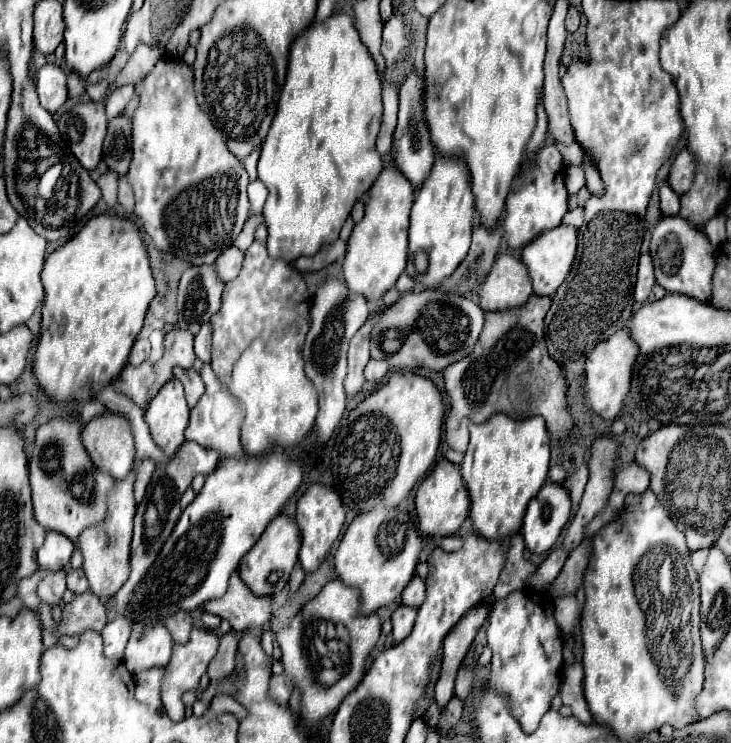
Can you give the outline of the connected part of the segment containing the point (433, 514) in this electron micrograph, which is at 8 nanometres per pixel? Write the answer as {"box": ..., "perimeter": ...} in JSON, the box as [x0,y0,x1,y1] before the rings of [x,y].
{"box":[416,460,470,536],"perimeter":[[[440,460],[416,490],[418,528],[428,536],[454,536],[470,510],[468,488],[460,476],[460,468],[448,460]]]}

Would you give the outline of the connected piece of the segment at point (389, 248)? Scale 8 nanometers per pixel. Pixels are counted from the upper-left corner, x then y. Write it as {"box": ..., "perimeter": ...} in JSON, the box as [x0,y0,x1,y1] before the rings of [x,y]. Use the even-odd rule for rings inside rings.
{"box":[342,164,414,300],"perimeter":[[[384,164],[380,176],[368,190],[364,218],[354,226],[348,238],[342,272],[350,292],[358,292],[364,298],[378,300],[386,290],[390,290],[396,284],[398,276],[406,268],[408,258],[406,224],[412,202],[414,202],[414,186],[406,180],[406,176],[402,176],[402,172],[394,164]]]}

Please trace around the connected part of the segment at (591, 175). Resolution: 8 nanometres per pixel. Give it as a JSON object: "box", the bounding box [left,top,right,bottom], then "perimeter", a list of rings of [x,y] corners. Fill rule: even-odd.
{"box":[586,168,604,194],"perimeter":[[[588,168],[586,170],[586,186],[588,186],[588,190],[592,194],[602,194],[604,192],[602,190],[602,178],[600,178],[600,174],[598,174],[596,168]]]}

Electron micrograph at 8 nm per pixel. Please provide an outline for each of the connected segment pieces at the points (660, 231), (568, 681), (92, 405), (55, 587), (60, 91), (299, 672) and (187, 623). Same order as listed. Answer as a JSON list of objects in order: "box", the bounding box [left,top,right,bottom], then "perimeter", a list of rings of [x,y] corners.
[{"box":[650,216,714,302],"perimeter":[[[662,216],[652,228],[650,256],[656,284],[666,292],[684,294],[702,302],[710,300],[710,280],[714,274],[714,248],[706,236],[682,216]]]},{"box":[560,662,592,724],"perimeter":[[[576,662],[564,670],[564,682],[560,688],[562,704],[572,708],[572,716],[582,724],[592,724],[592,716],[586,708],[586,700],[582,694],[582,664]]]},{"box":[80,402,106,424],"perimeter":[[[84,402],[82,408],[80,408],[80,420],[82,420],[82,424],[90,422],[94,416],[102,414],[104,410],[106,410],[104,404],[98,404],[98,402]]]},{"box":[38,572,66,606],"perimeter":[[[42,572],[42,582],[38,586],[38,596],[42,602],[46,602],[48,606],[58,606],[62,602],[62,594],[66,590],[66,574],[60,572]]]},{"box":[36,64,68,112],"perimeter":[[[44,64],[36,72],[36,92],[42,108],[56,112],[68,98],[66,74],[56,64]]]},{"box":[278,580,380,724],"perimeter":[[[330,580],[318,596],[302,606],[290,626],[278,632],[284,672],[302,692],[300,716],[306,724],[322,724],[364,676],[364,662],[380,638],[380,620],[376,614],[360,614],[358,606],[358,590]]]},{"box":[164,612,192,644],"perimeter":[[[176,612],[168,618],[164,618],[164,626],[168,628],[174,644],[186,644],[192,628],[192,618],[188,612]]]}]

